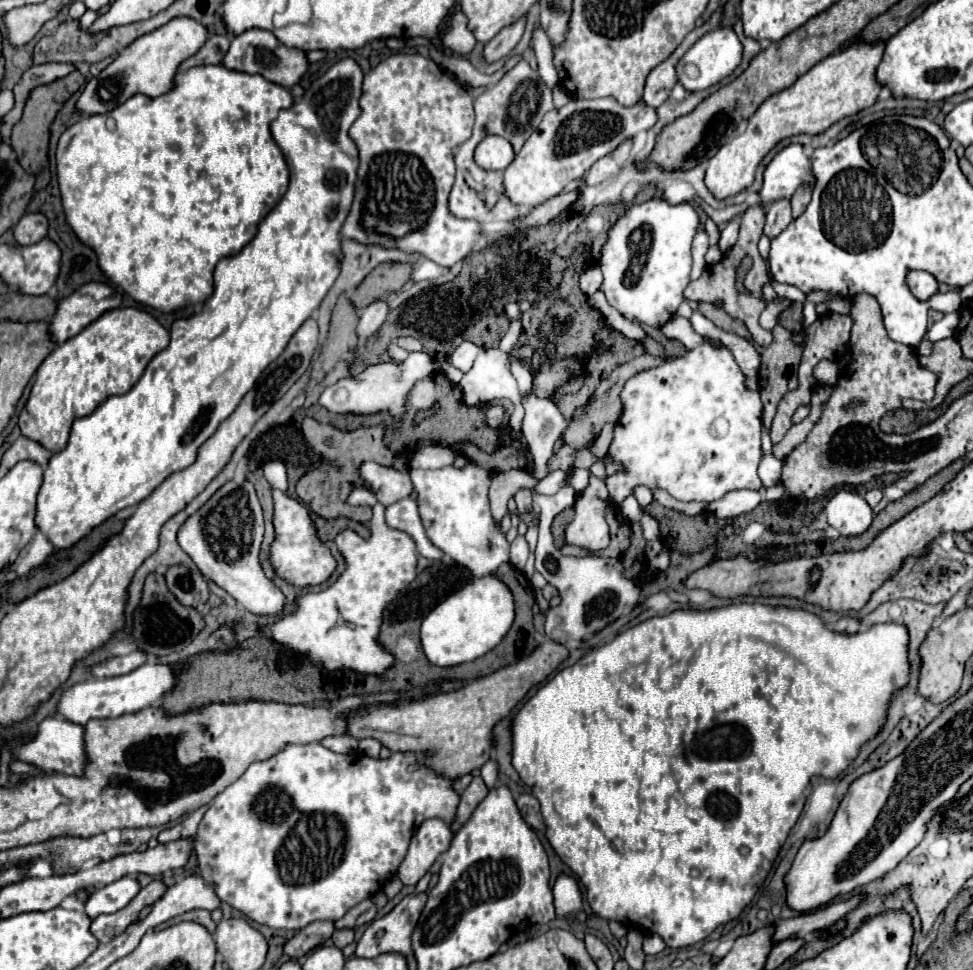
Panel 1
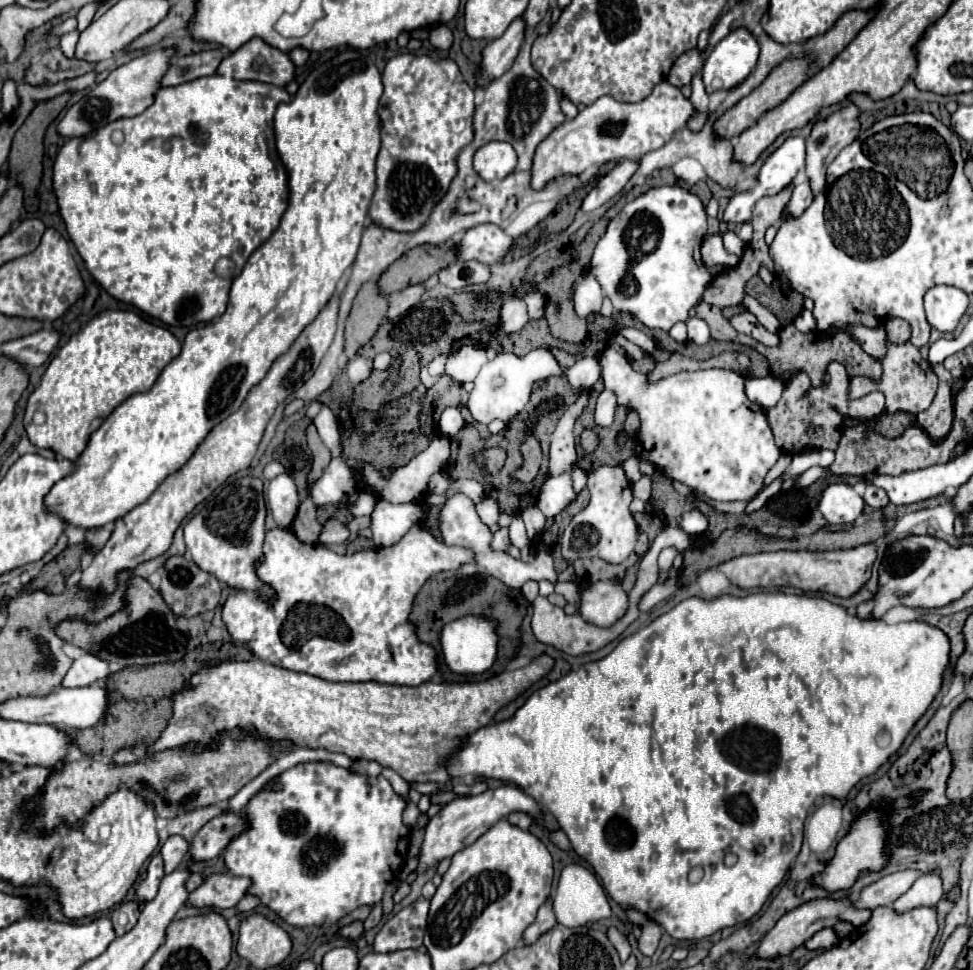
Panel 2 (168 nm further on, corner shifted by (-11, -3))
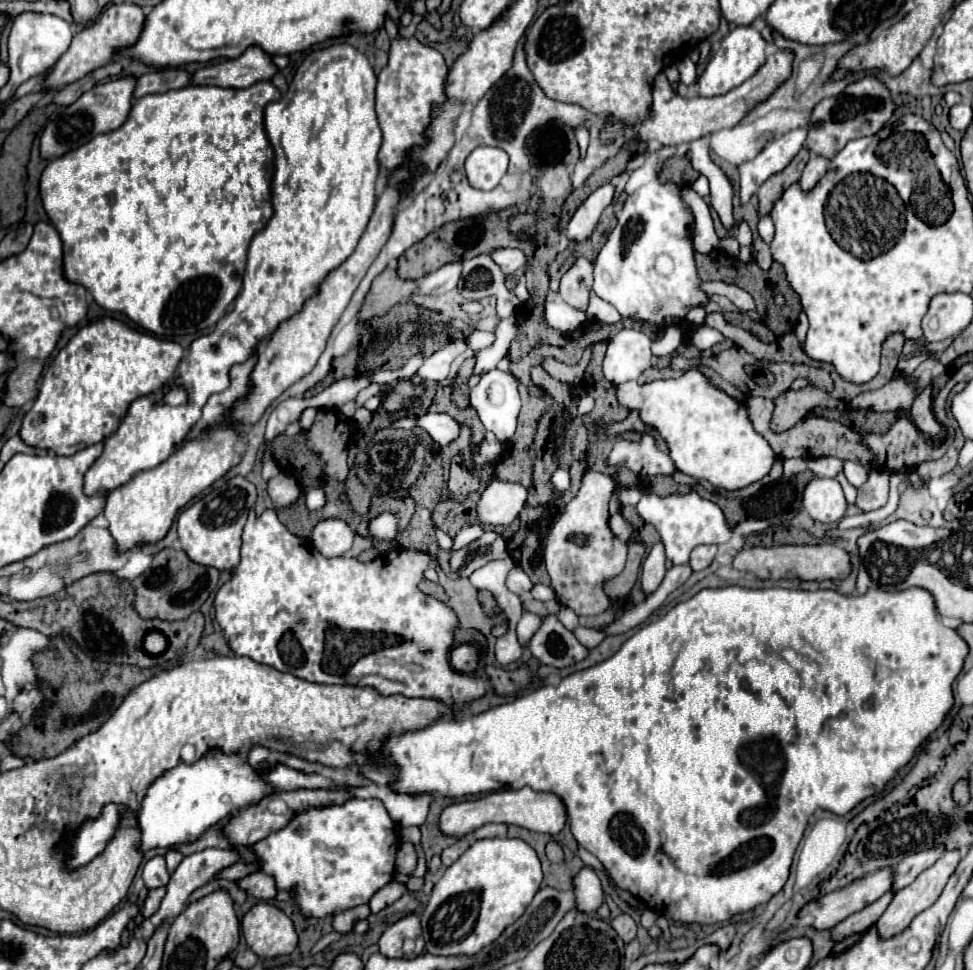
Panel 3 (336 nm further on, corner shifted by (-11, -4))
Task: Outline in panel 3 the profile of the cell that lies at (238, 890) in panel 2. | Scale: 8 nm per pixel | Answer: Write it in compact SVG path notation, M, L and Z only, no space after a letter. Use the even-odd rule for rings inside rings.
M251 872L245 878L237 880L237 886L247 892L247 896L253 896L255 900L271 900L277 890L275 890L275 882L271 880L271 876L263 874L263 872Z

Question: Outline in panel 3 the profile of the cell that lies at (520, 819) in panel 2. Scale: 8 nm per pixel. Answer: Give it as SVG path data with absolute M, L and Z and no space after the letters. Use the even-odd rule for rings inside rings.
M485 824L485 826L481 826L479 830L473 832L473 840L493 838L493 836L505 838L505 836L507 836L507 824Z

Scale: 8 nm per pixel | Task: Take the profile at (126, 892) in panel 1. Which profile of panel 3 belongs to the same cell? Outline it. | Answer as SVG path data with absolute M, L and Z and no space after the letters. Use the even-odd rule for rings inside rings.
M155 856L155 858L151 858L145 864L145 868L143 868L143 880L145 880L145 886L149 890L165 886L169 882L169 870L165 866L165 858L163 856Z

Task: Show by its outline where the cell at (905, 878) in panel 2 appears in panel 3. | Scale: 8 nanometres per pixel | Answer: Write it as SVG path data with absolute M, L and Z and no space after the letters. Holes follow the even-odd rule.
M931 848L931 850L921 850L917 854L909 854L901 864L893 866L893 884L891 892L899 892L901 888L909 886L923 870L935 864L935 860L943 854L943 848Z

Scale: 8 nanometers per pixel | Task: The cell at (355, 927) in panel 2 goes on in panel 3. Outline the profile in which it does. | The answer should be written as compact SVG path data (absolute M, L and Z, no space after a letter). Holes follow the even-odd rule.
M367 904L359 906L359 908L351 908L351 910L347 910L347 912L339 912L339 914L333 918L333 930L335 930L335 932L341 932L341 934L347 934L347 932L351 932L351 930L355 928L355 924L357 924L359 920L365 920L369 914L371 914L371 912L369 912Z

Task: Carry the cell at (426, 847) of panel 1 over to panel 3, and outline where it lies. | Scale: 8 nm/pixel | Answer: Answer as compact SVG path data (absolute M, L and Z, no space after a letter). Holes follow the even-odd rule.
M531 788L521 790L499 790L491 792L479 800L465 800L465 802L453 802L449 804L441 818L439 818L439 832L447 838L461 838L465 834L473 834L477 828L489 822L505 822L505 824L517 824L533 832L547 832L557 834L565 822L567 814L561 804L561 800L555 794L549 792L535 792Z

